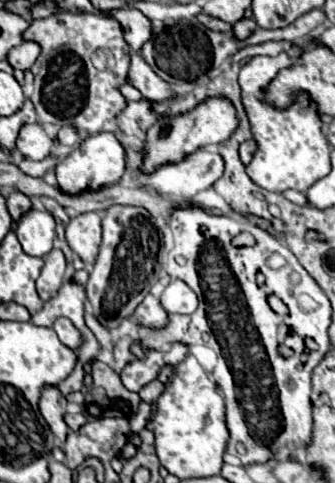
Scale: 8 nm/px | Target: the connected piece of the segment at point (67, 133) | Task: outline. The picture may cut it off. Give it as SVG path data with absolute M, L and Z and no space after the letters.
M61 128L61 130L57 132L57 140L59 140L61 144L65 144L65 146L75 146L81 138L79 138L79 134L77 134L75 128Z

